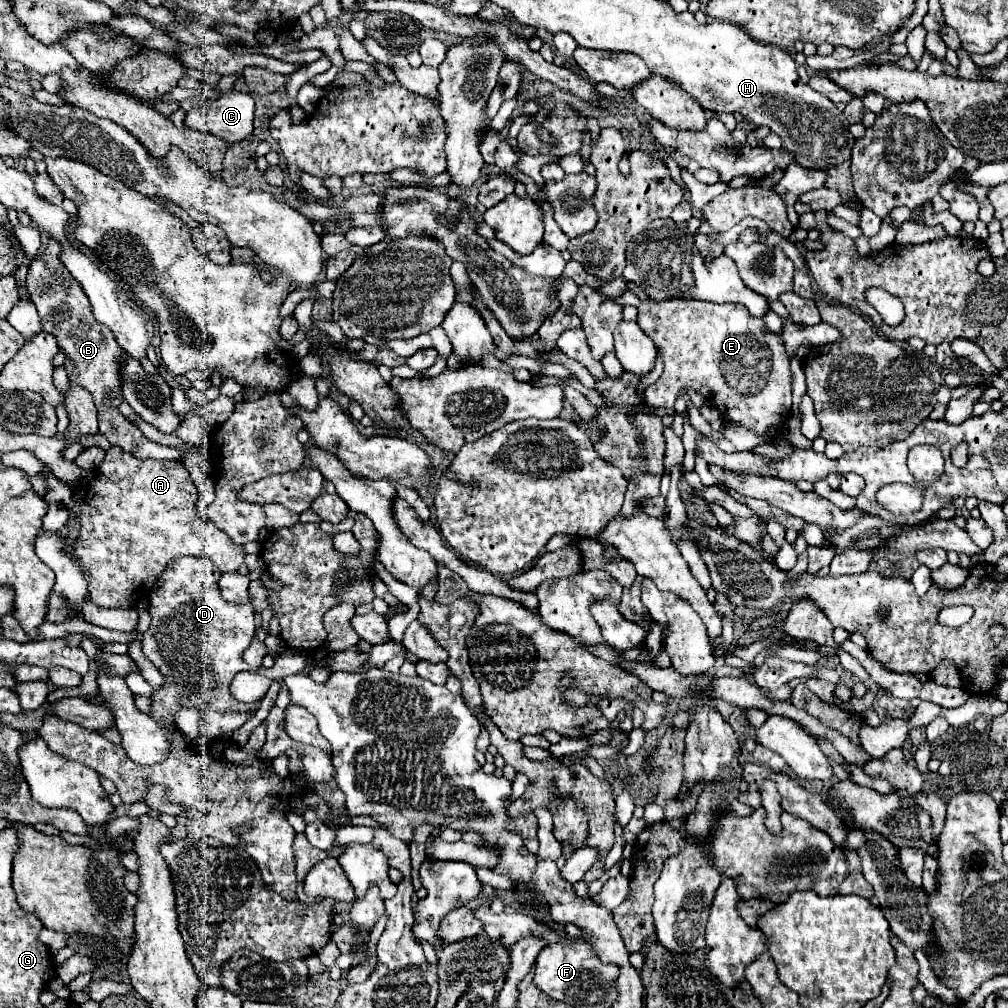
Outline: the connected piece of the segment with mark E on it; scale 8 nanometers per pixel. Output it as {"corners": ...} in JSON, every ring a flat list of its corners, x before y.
{"corners":[[672,298,662,302,642,302,640,318,636,320,640,328,654,340,654,344,662,350,664,374,658,382,650,384,644,390,644,400,648,406,656,408,672,408,680,390,690,386,698,394,702,394,708,402,712,402,724,420,734,422,752,430,756,436,766,436,778,430,792,410,792,372,790,360,784,348,784,342,778,334,772,334,760,318,752,318,746,306,732,304,714,304,702,300,686,300]]}

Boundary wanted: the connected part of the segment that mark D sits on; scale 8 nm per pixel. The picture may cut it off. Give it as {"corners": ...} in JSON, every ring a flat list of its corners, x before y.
{"corners":[[180,556,174,558,164,574,158,578,152,594,150,594,150,630,142,634,142,652,144,656,166,676,164,688,156,690,152,696,152,718,170,728,174,722,174,712,180,708,196,708,196,710,244,710,246,706,230,696,228,688,232,676,240,670,248,670,242,662,242,652,250,646,254,638,254,608,250,604,232,604,222,600,218,592,220,570,216,570,214,562,200,556]]}

